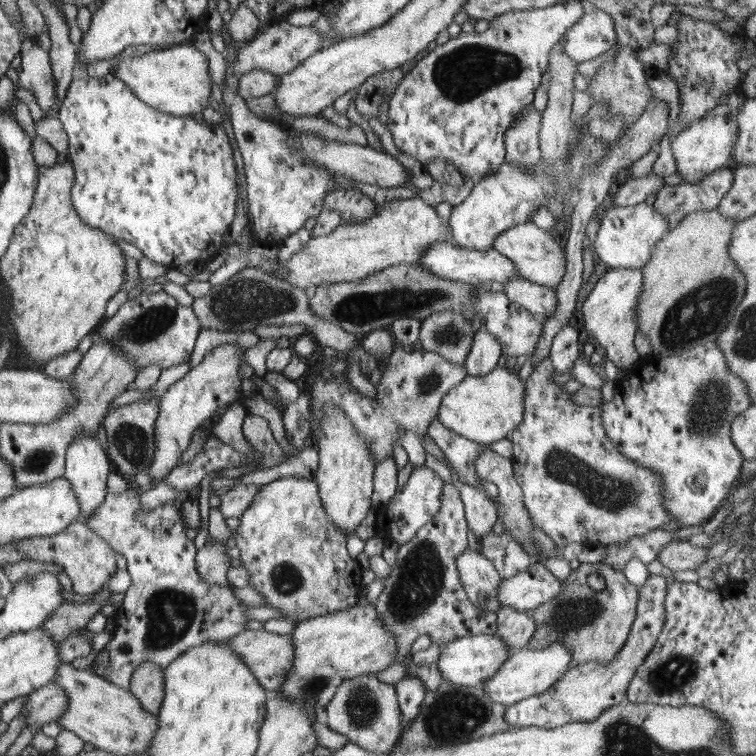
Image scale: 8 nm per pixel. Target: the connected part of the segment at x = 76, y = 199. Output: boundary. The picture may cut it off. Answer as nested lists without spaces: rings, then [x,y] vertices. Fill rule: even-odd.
[[[112,72],[102,77],[90,77],[87,74],[75,75],[56,118],[67,133],[69,147],[66,155],[74,168],[76,179],[73,186],[73,204],[78,216],[82,218],[82,222],[112,237],[124,239],[130,245],[142,250],[142,254],[146,258],[154,260],[160,266],[172,269],[178,269],[180,266],[184,266],[188,262],[196,262],[196,260],[205,264],[219,254],[220,246],[223,243],[222,236],[229,233],[230,224],[234,220],[234,210],[236,210],[234,204],[238,198],[238,184],[236,184],[238,180],[235,176],[236,161],[239,160],[238,151],[234,146],[236,141],[225,132],[227,128],[225,123],[210,124],[205,121],[200,124],[190,117],[171,115],[155,110],[141,102],[137,95],[130,91],[130,86],[126,86],[126,82],[114,77]]]

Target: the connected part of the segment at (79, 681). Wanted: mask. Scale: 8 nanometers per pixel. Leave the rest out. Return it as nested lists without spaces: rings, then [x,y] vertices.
[[[81,663],[60,665],[53,682],[68,696],[66,711],[57,719],[62,730],[70,730],[84,742],[90,742],[97,749],[104,749],[115,755],[148,752],[150,739],[158,729],[157,716],[147,714],[130,689],[121,689],[116,683],[106,681]]]

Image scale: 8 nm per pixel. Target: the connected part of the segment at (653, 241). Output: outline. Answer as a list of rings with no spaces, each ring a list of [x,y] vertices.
[[[646,202],[634,206],[604,208],[598,234],[594,238],[595,255],[612,269],[641,269],[652,257],[657,243],[668,233],[668,220]]]

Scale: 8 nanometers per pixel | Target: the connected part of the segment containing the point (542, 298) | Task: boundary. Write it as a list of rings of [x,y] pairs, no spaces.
[[[520,276],[508,279],[504,294],[526,310],[533,312],[541,320],[546,320],[556,311],[556,292]]]

